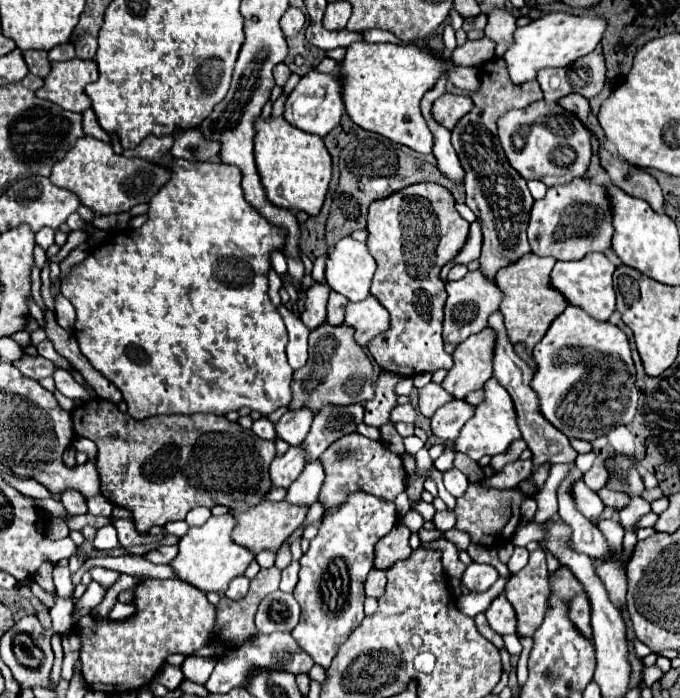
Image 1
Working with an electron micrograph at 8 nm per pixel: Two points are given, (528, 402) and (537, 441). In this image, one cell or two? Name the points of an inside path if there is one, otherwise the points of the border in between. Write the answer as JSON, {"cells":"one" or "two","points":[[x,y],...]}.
{"cells":"one","points":[[523,423]]}

